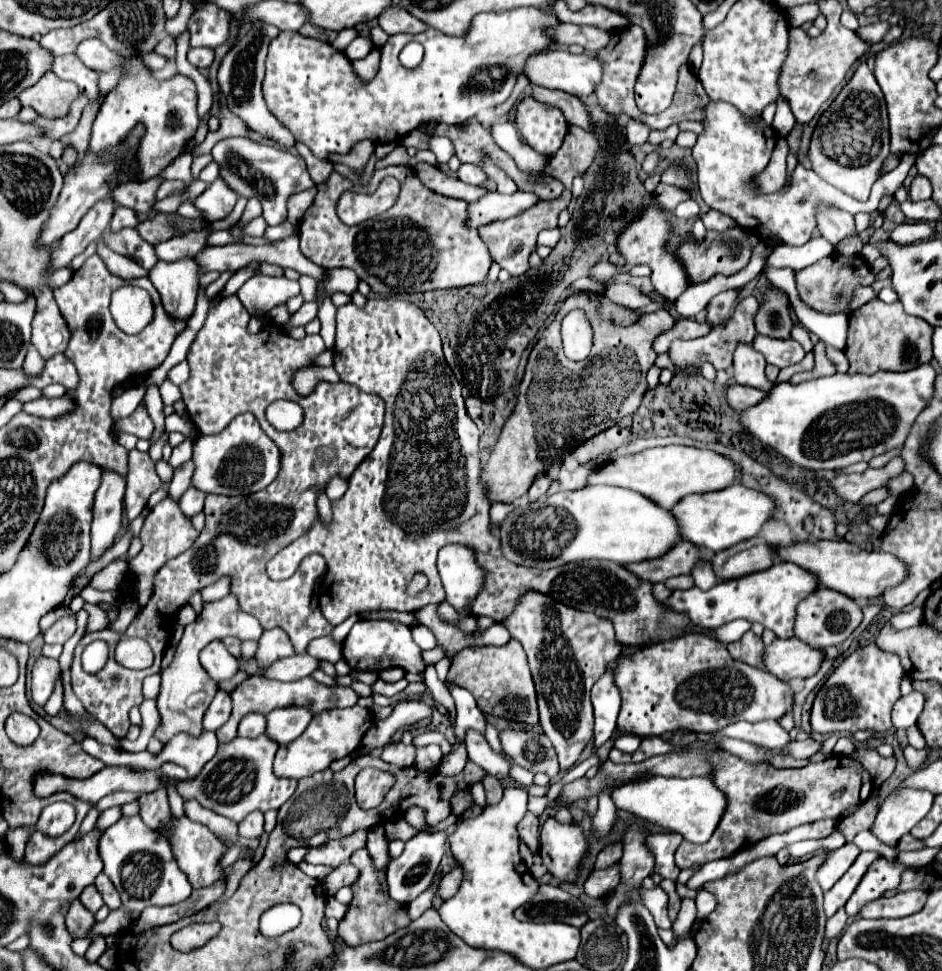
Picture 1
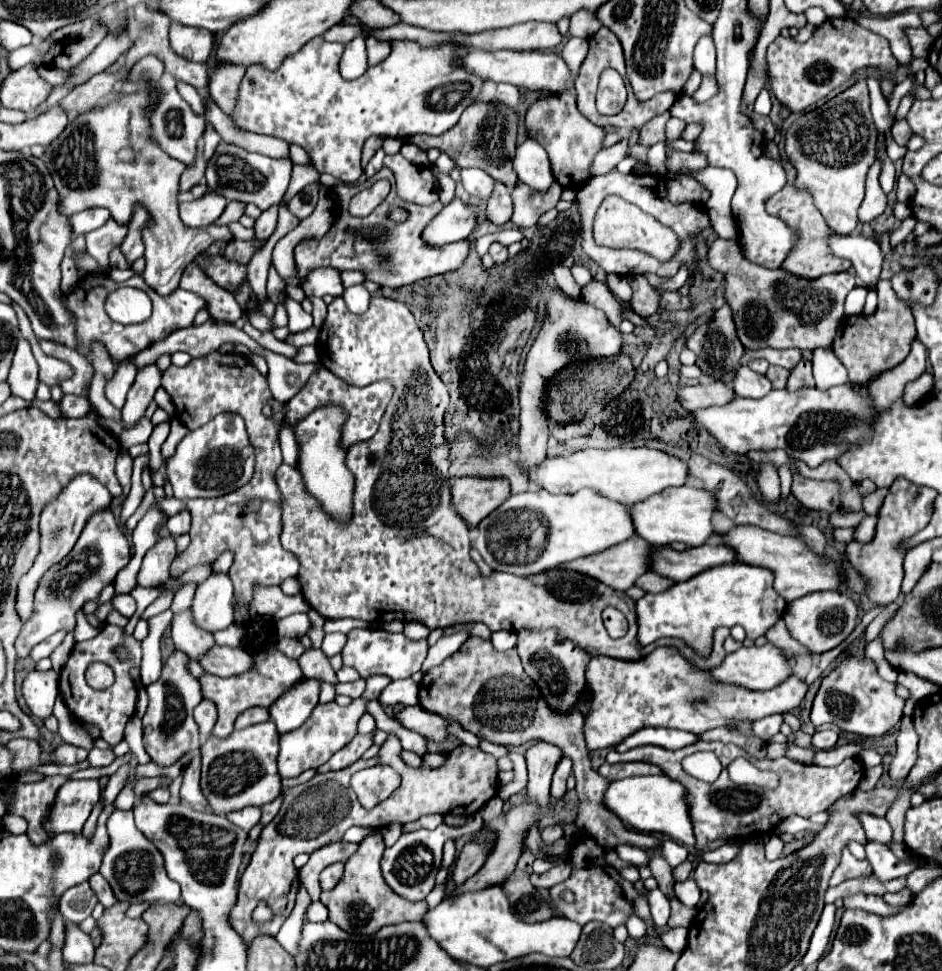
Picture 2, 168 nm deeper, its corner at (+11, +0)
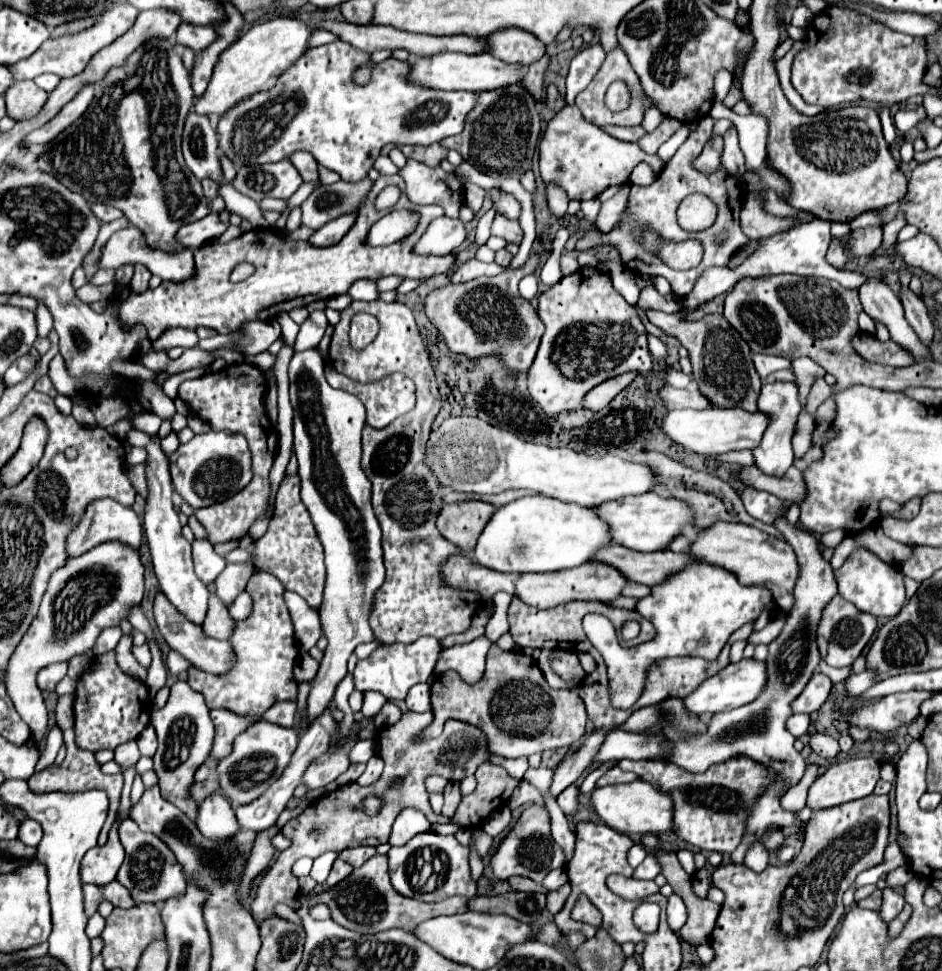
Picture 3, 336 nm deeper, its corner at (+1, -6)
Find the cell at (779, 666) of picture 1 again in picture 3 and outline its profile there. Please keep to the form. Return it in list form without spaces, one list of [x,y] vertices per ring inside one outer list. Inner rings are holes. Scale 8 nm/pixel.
[[[742,658],[736,664],[728,664],[720,674],[708,678],[698,686],[696,692],[692,692],[688,698],[684,698],[684,706],[690,714],[716,714],[724,710],[732,710],[738,706],[744,706],[758,698],[760,690],[764,690],[764,682],[768,682],[768,666],[766,662],[758,662],[754,658]]]

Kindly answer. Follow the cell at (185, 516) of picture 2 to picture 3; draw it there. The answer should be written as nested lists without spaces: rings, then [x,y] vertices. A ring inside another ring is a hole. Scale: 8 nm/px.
[[[196,538],[192,542],[192,556],[194,556],[194,566],[196,566],[196,576],[204,582],[204,586],[214,582],[216,576],[226,566],[226,560],[212,550],[212,544],[208,540]]]

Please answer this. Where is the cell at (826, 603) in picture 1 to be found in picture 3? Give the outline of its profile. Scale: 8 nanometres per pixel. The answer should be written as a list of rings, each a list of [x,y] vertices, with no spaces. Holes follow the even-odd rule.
[[[836,594],[832,598],[832,602],[828,602],[828,606],[824,608],[824,614],[822,614],[820,626],[818,626],[818,636],[828,640],[828,654],[826,654],[824,662],[834,668],[850,666],[860,656],[860,652],[872,638],[874,630],[876,630],[876,618],[872,614],[860,612],[856,606],[844,602],[844,598],[840,598],[840,594]]]

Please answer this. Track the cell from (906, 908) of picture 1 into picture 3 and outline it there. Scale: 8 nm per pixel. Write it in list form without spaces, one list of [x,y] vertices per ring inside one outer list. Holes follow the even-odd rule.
[[[876,890],[876,892],[870,894],[868,898],[860,900],[858,906],[860,906],[860,908],[868,908],[868,910],[880,910],[880,906],[882,906],[882,892]]]

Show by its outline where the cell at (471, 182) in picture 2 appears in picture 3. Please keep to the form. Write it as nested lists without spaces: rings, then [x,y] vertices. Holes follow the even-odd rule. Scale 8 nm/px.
[[[492,188],[490,192],[490,200],[492,200],[492,208],[496,214],[504,214],[508,218],[518,218],[520,216],[520,204],[502,188]]]

